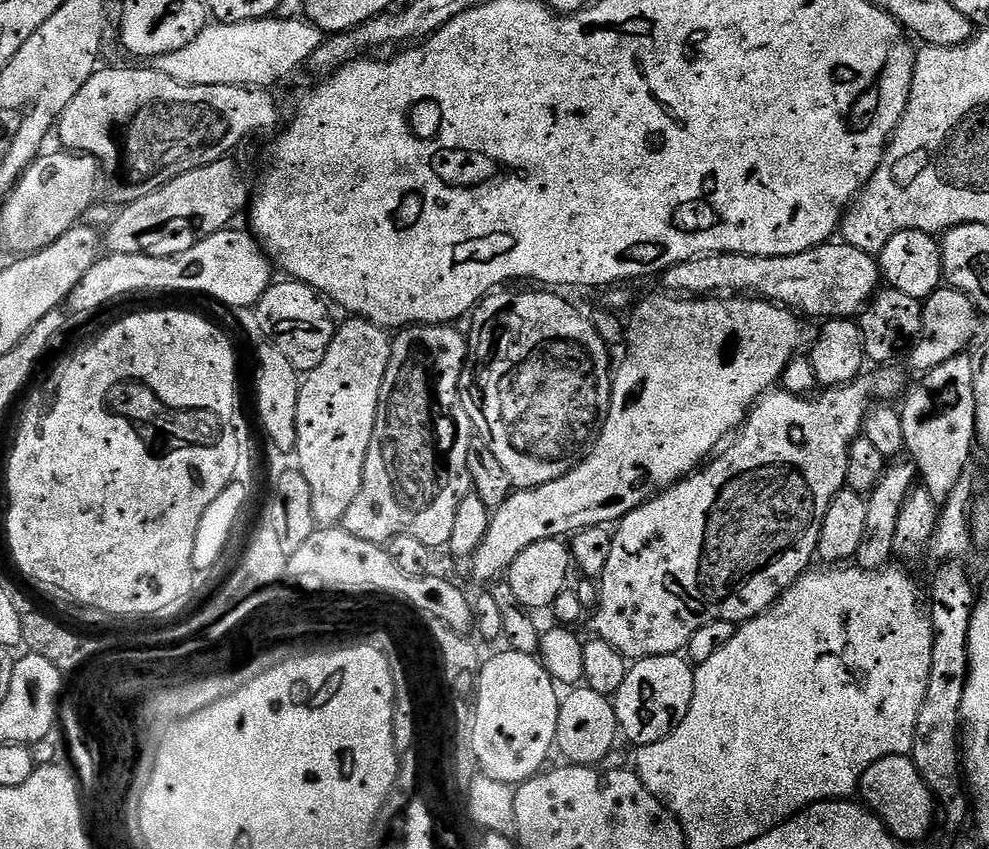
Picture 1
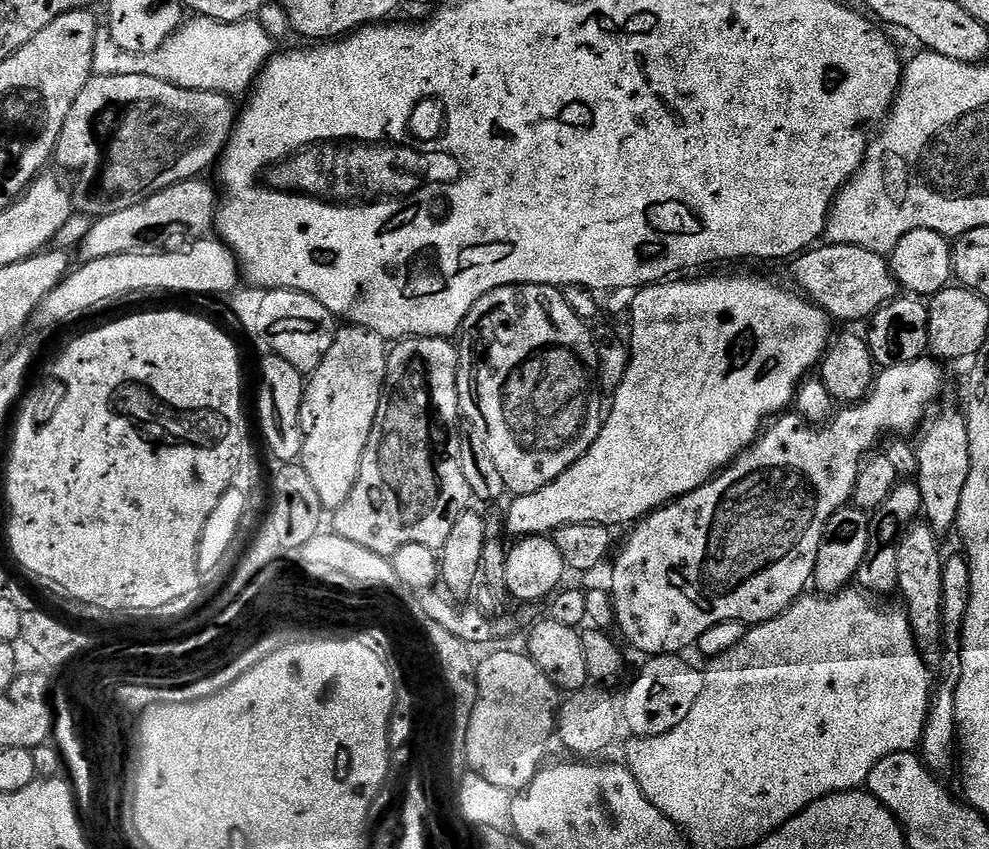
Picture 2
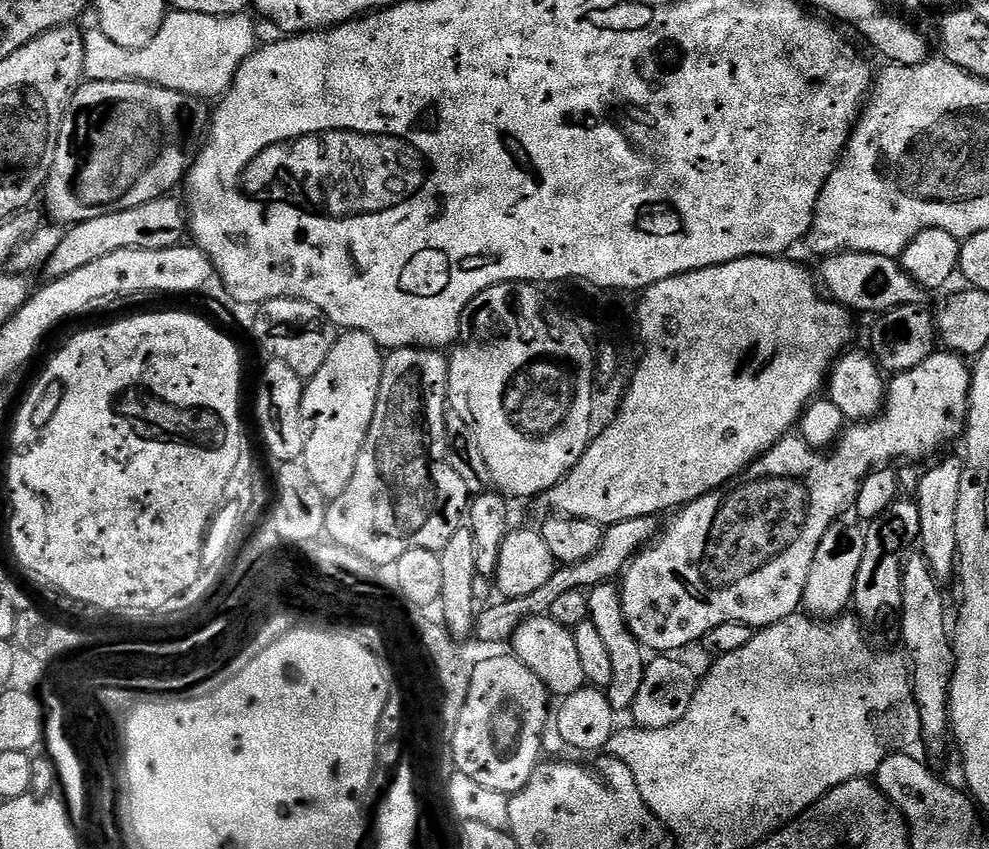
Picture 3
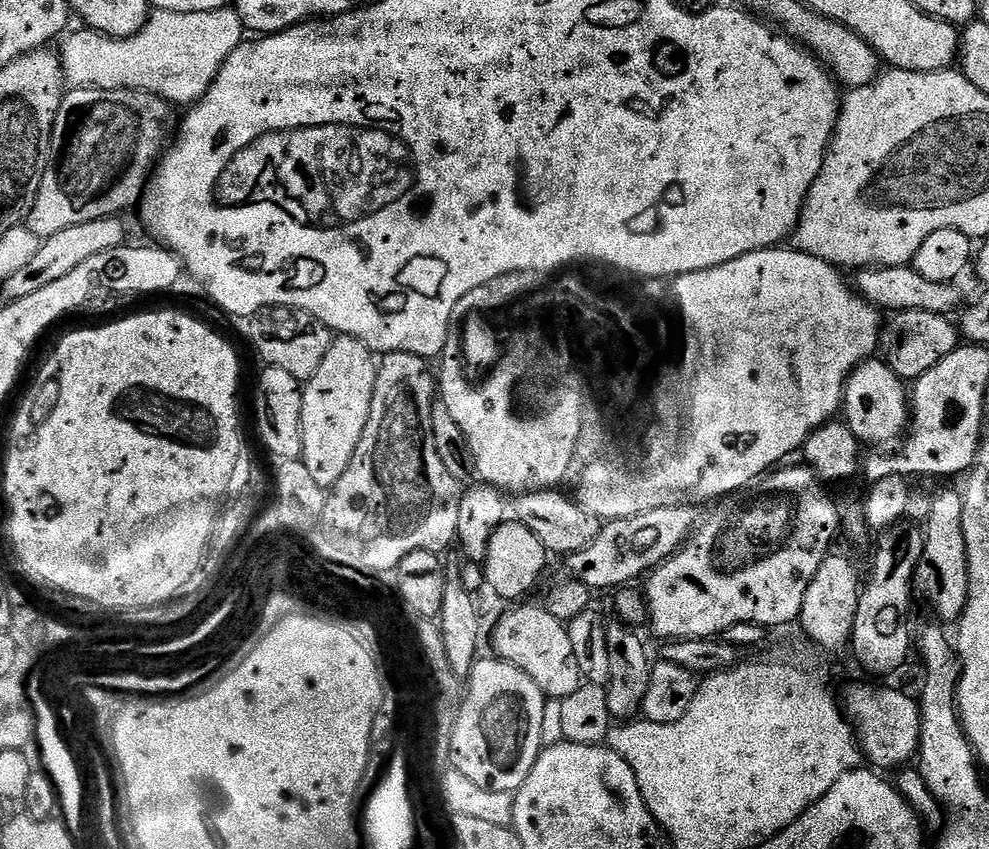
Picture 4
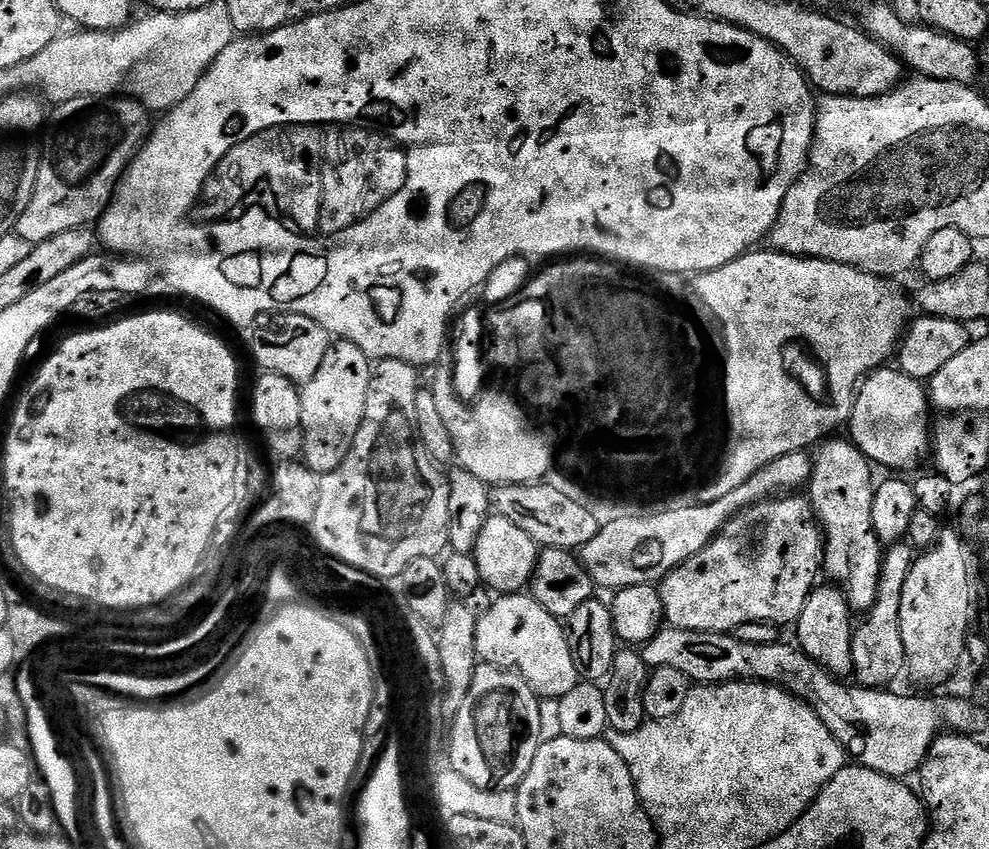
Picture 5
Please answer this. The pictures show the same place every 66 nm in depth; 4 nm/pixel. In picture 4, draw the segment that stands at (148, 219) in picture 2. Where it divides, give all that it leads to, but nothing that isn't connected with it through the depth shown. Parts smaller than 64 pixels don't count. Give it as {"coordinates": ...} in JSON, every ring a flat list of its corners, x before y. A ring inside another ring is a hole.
{"coordinates":[[107,216,94,222,82,222,78,226,70,226,66,230,58,230,49,240,41,243,38,254,27,266,22,266,18,274,13,274,11,278,6,278,2,286,4,300,11,302,27,298,37,290,42,290,45,286,50,286,50,282,58,282,58,278,66,278,70,270,78,270,82,262,94,258,94,254,102,254,106,250,114,250,125,243,123,219]]}

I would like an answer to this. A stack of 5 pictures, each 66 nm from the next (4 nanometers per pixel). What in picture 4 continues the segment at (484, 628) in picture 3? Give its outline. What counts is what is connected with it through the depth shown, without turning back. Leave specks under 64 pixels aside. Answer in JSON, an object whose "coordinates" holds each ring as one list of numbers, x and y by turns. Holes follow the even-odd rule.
{"coordinates":[[666,506,625,520,609,520,601,527,598,538,590,542,590,546,569,552,563,557,563,575,593,590,616,590,631,583,629,576,647,577,662,561,676,555,681,545,691,537,698,524,696,512,697,509,692,506]]}

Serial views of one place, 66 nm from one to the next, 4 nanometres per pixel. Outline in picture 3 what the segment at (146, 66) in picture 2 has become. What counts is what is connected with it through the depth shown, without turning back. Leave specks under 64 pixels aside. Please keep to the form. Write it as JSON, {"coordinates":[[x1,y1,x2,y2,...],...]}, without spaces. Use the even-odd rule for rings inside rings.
{"coordinates":[[169,11,158,34,146,46,127,48,110,42,99,27,84,32,84,75,98,82,137,80,166,90,178,90,185,98,219,98,232,87,242,62,256,51,253,17,248,14,211,16,197,12]]}

